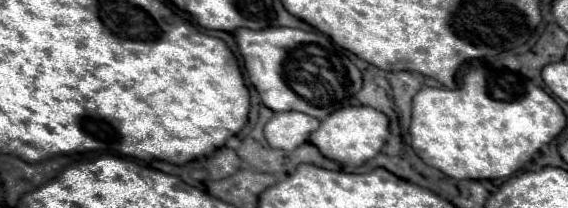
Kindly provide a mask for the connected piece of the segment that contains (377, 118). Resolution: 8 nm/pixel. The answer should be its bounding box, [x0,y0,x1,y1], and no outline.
[309,106,389,166]

